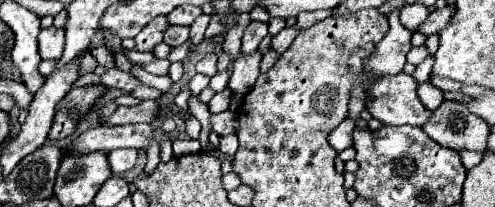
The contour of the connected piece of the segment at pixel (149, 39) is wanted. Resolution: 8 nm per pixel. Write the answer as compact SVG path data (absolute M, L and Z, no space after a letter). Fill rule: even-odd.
M166 17L154 19L154 23L148 23L144 31L136 35L136 51L152 51L162 41L162 35L166 29L168 29Z

